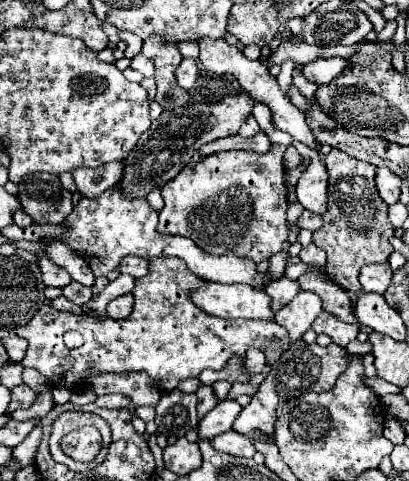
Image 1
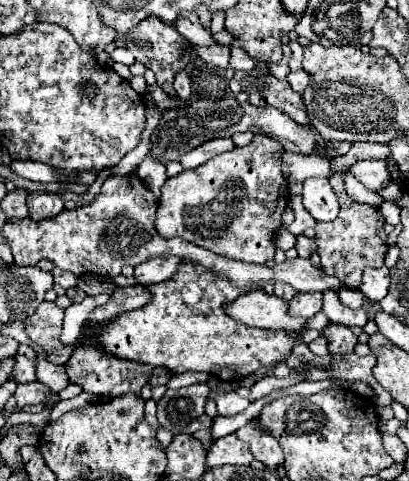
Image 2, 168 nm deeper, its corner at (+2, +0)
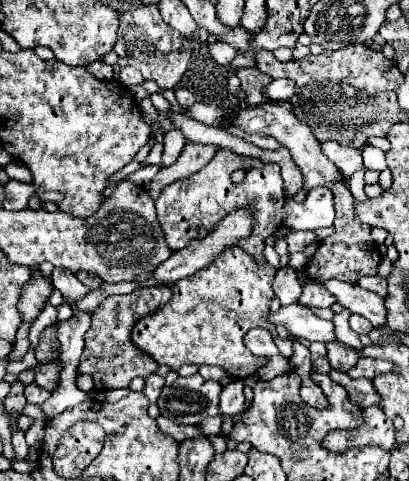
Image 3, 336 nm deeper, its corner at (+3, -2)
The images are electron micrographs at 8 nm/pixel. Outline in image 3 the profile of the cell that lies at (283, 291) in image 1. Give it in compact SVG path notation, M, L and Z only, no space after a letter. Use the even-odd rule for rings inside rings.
M291 266L277 270L277 276L273 280L273 292L279 298L281 306L287 306L287 304L293 304L299 300L301 282L297 280L297 274Z

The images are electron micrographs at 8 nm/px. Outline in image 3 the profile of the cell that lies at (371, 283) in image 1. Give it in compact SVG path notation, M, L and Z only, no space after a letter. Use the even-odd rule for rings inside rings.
M363 276L359 278L359 286L361 288L367 288L375 294L379 294L381 298L387 296L387 280L385 278L379 278L379 276Z

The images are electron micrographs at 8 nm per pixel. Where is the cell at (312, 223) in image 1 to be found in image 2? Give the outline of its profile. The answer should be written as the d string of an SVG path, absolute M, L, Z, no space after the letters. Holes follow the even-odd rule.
M298 200L298 202L292 202L290 206L292 206L294 214L296 214L296 220L290 224L290 232L292 232L294 236L302 234L306 228L312 228L312 226L316 224L316 220L304 210L304 206L300 204L300 200Z

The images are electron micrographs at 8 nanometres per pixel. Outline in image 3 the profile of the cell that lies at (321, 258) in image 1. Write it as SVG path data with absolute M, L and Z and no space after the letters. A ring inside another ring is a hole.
M289 232L285 236L287 244L289 244L289 254L293 252L301 252L305 246L309 246L315 240L313 232Z

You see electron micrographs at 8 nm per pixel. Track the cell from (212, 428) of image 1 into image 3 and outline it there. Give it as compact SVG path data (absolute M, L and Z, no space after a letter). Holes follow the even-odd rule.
M233 380L227 386L223 386L219 408L221 408L221 414L231 414L231 416L245 410L245 396L243 396L241 380Z

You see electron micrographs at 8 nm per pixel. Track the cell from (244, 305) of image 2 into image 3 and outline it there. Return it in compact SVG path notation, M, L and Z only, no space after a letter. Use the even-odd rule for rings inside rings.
M301 304L281 306L277 314L269 314L271 324L281 324L295 338L305 338L309 342L331 342L335 340L333 322L315 316L309 308Z

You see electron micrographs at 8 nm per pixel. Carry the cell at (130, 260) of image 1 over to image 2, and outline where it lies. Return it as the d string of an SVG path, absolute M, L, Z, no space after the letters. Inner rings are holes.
M152 258L134 268L134 278L142 286L150 286L162 280L168 280L180 264L180 258Z

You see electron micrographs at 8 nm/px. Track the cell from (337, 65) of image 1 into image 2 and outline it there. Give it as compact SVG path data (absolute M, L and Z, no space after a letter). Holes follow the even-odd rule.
M298 70L298 72L290 72L286 80L288 80L288 84L290 84L290 88L292 88L294 92L302 94L302 92L306 90L306 86L310 84L312 74L308 74L306 70Z

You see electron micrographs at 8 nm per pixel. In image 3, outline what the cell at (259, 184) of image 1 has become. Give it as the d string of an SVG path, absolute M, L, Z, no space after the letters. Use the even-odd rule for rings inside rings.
M221 148L203 170L163 188L161 196L155 202L157 220L165 232L165 240L171 250L181 250L189 244L189 240L207 236L207 232L211 232L219 224L219 220L227 216L227 212L233 212L243 206L249 206L253 210L255 226L251 238L245 240L241 248L257 262L265 262L265 238L269 238L281 226L285 206L283 178L277 164L263 164L257 158L237 156L235 152ZM235 170L245 170L245 180L241 184L231 182L231 174Z

